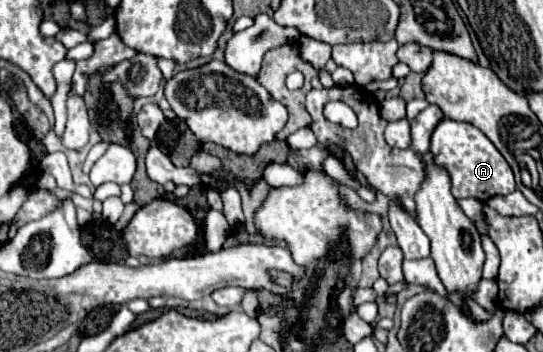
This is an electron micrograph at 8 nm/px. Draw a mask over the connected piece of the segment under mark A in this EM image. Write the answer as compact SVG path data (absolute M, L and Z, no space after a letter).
M442 119L432 133L430 151L436 155L436 163L442 165L452 179L452 195L460 197L474 197L486 203L490 197L508 195L516 189L514 175L506 159L500 151L492 145L492 141L474 125L460 123L452 119Z

